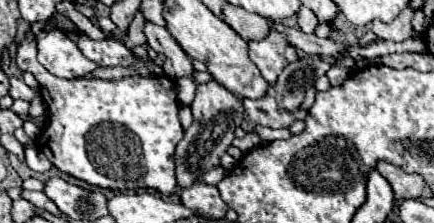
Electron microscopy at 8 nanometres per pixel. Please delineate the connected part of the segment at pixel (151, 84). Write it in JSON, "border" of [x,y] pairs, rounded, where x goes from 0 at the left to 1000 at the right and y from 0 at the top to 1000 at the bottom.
{"border":[[[74,139],[60,148],[60,175],[41,193],[41,300],[46,318],[65,318],[92,372],[97,417],[115,435],[111,462],[111,561],[88,623],[88,659],[120,695],[124,749],[138,767],[189,803],[207,830],[240,848],[359,848],[378,874],[396,874],[406,857],[406,785],[401,785],[401,659],[419,623],[424,587],[410,525],[410,408],[406,363],[396,345],[327,345],[295,336],[272,363],[244,363],[221,345],[184,345],[184,354],[138,354],[111,327],[83,265],[83,157]]]}

